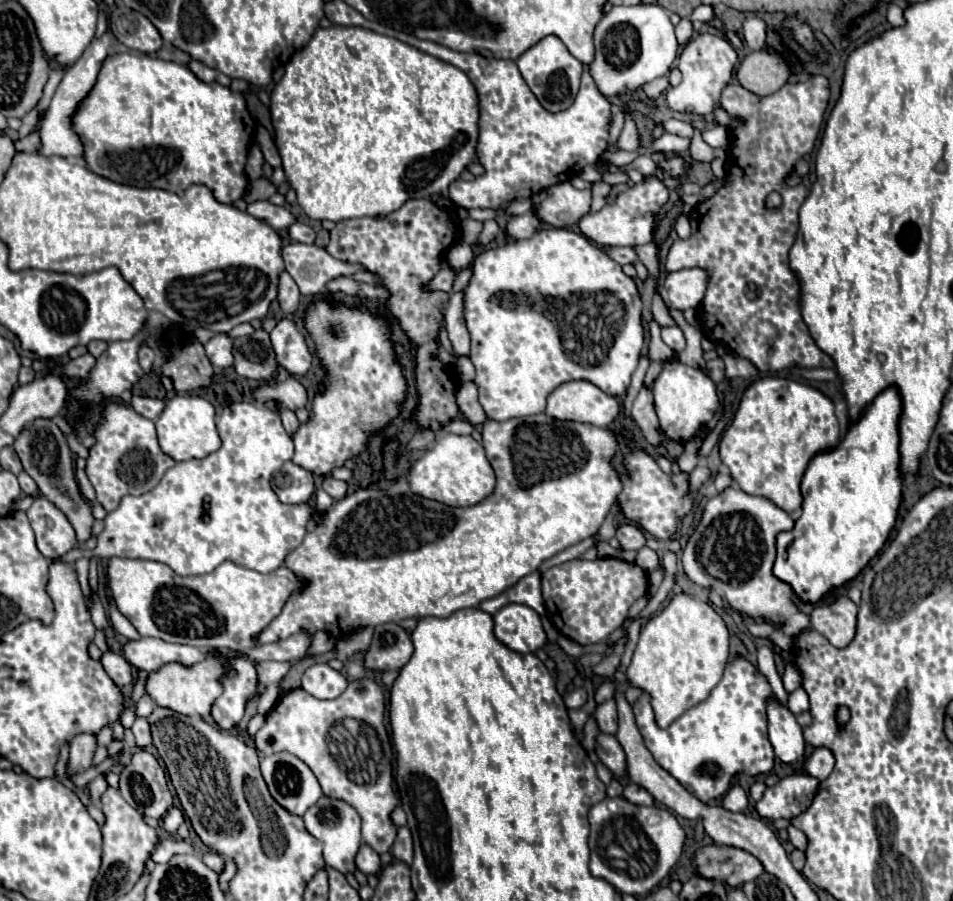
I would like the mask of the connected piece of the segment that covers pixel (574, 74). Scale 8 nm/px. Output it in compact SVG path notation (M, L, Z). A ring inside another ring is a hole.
M550 35L544 37L540 43L536 43L532 49L528 49L518 61L518 71L522 73L526 85L530 87L530 91L536 95L536 99L540 101L540 105L550 111L550 113L560 113L564 109L568 109L578 93L578 85L580 85L580 75L582 75L582 63L578 59L574 59L568 49L564 47L564 43Z

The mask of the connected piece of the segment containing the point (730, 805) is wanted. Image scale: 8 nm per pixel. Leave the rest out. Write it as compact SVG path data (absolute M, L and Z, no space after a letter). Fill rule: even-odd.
M734 785L722 799L722 807L732 813L744 813L748 809L748 797L740 785Z

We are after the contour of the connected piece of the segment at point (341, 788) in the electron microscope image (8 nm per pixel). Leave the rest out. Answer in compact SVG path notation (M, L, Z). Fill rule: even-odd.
M372 679L352 681L348 689L332 701L322 701L308 695L304 689L292 689L284 693L274 709L266 715L262 729L256 733L256 749L264 755L278 751L290 751L300 757L318 777L320 787L326 797L336 797L352 805L362 817L362 839L376 853L386 853L396 839L396 825L392 821L392 811L398 805L398 797L392 787L392 743L384 725L386 699L382 687Z

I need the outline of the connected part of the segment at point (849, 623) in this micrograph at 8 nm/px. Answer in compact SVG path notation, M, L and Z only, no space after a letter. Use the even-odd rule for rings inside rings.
M838 597L830 605L818 605L812 615L812 627L836 647L848 647L856 635L858 605L848 597Z

